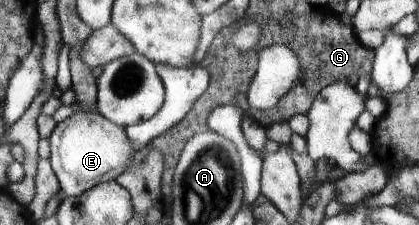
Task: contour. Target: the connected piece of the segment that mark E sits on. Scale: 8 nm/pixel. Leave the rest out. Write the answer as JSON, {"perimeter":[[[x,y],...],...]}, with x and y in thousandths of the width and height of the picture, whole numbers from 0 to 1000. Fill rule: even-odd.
{"perimeter":[[[184,493],[155,538],[136,547],[119,716],[126,724],[143,849],[158,871],[193,871],[236,813],[282,800],[284,778],[317,729],[322,680],[308,644],[301,573],[270,556],[234,498]]]}

